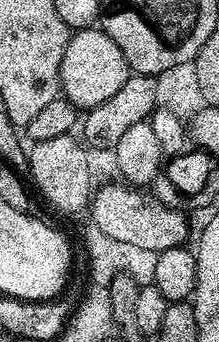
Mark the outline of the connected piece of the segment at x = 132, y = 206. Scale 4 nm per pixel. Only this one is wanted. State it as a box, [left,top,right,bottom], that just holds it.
[89,183,188,254]

